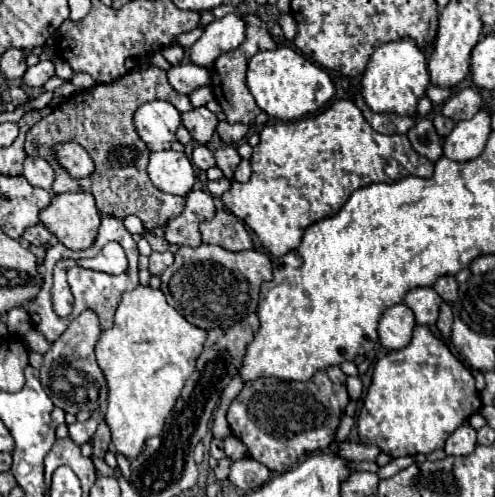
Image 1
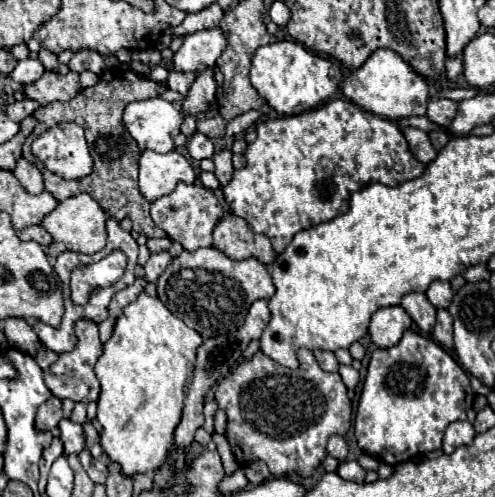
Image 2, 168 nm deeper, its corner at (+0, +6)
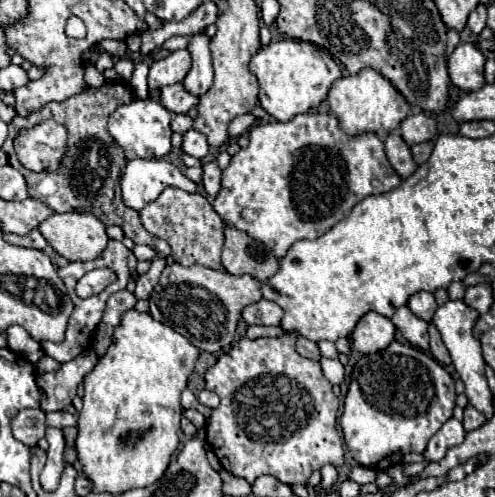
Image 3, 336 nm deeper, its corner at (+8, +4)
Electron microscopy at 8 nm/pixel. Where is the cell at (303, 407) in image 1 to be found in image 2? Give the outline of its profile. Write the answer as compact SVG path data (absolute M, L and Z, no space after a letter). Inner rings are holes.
M300 348L300 368L290 370L268 358L258 350L250 360L242 360L228 376L224 376L216 390L216 402L226 412L226 438L238 466L264 462L274 476L298 474L308 478L326 458L326 444L330 436L346 436L350 430L352 404L346 396L346 386L338 372L326 372L318 366L308 348Z

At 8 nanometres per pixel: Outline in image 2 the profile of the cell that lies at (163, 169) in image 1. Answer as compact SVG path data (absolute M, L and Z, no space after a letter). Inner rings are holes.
M146 150L142 152L138 166L138 188L148 202L156 202L158 198L170 194L178 182L192 184L196 178L190 162L176 150L168 154Z

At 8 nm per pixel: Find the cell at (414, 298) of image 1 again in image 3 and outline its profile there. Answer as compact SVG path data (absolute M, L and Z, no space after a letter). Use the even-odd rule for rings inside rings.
M400 306L400 310L394 312L392 324L404 334L404 338L420 350L428 350L428 324L422 318L416 318L408 306Z

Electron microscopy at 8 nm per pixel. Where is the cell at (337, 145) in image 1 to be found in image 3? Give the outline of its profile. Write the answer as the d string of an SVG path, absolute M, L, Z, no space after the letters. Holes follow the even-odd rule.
M306 112L298 114L288 122L266 122L256 124L250 130L250 144L240 148L230 166L222 172L222 188L214 198L212 206L220 214L220 218L248 236L264 242L276 258L282 258L288 248L302 238L314 240L328 232L336 222L340 222L354 204L364 200L370 194L384 194L394 190L402 178L388 166L388 158L384 154L384 142L372 134L364 132L360 136L346 136L340 130L338 118L324 112Z

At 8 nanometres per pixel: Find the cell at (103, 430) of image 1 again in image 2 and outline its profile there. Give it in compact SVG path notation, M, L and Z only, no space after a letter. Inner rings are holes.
M84 426L84 434L86 434L86 450L98 458L102 452L100 452L100 444L98 444L98 436L96 436L96 430L92 430L92 426Z

